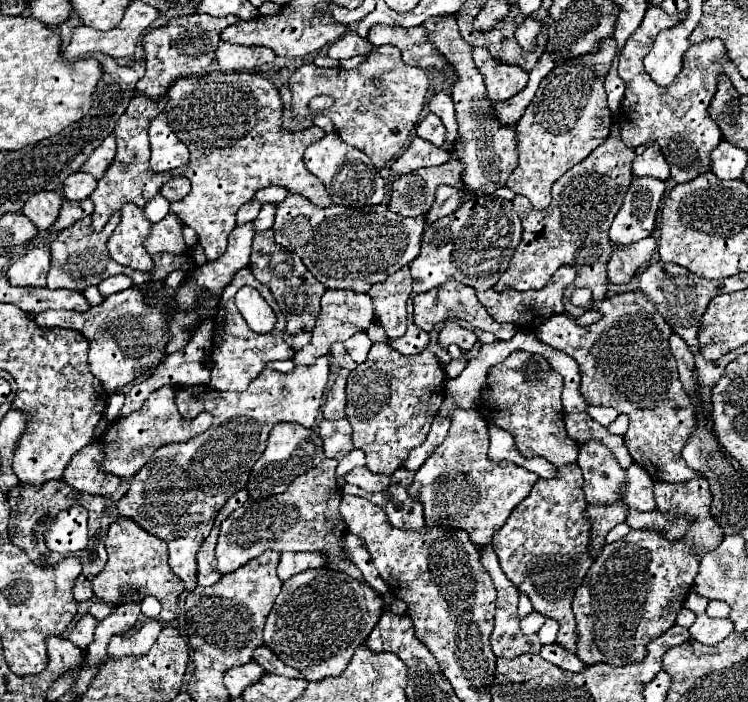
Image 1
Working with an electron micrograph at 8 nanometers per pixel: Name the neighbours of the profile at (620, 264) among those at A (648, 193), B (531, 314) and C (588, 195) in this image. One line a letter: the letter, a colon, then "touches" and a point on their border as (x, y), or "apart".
A: touches (632, 242)
B: apart
C: touches (607, 263)

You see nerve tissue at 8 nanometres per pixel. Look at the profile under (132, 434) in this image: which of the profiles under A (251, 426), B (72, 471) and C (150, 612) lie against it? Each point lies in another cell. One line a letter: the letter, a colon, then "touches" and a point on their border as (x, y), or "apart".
A: touches (178, 442)
B: touches (101, 461)
C: apart

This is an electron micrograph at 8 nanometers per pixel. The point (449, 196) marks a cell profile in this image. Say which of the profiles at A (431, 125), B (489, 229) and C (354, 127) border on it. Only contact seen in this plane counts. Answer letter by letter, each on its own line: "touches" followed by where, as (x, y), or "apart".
A: apart
B: touches (447, 215)
C: apart

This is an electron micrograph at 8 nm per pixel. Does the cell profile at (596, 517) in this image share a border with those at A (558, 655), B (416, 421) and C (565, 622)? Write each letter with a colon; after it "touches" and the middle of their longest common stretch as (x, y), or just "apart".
A: apart
B: apart
C: touches (590, 533)

